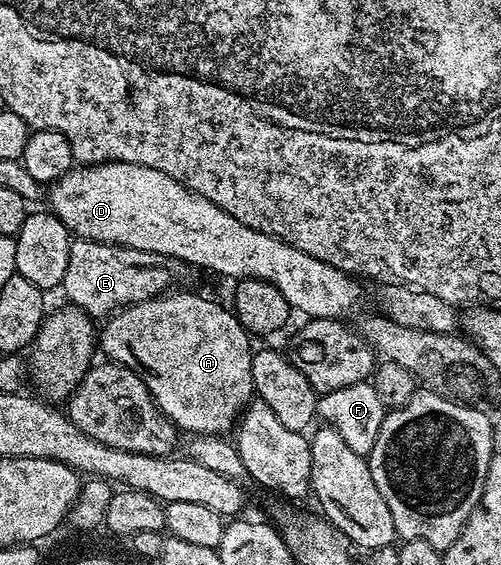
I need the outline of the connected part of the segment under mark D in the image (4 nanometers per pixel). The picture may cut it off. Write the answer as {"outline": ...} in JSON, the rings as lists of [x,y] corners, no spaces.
{"outline":[[[105,161],[101,165],[73,167],[61,179],[50,182],[49,197],[50,193],[50,212],[59,217],[61,223],[65,223],[67,230],[76,238],[124,245],[127,249],[155,253],[160,259],[176,257],[179,261],[212,269],[223,277],[231,277],[230,279],[252,277],[268,281],[273,283],[273,287],[277,287],[277,291],[281,291],[281,295],[285,295],[285,303],[289,303],[291,310],[299,312],[300,309],[304,313],[302,316],[307,319],[347,319],[363,297],[363,289],[355,282],[358,280],[352,274],[321,259],[313,259],[313,255],[297,251],[297,247],[273,235],[265,235],[253,227],[245,227],[241,219],[233,219],[233,215],[217,207],[217,203],[185,188],[177,179],[165,175],[165,171],[157,171],[153,167],[124,161]]]}

